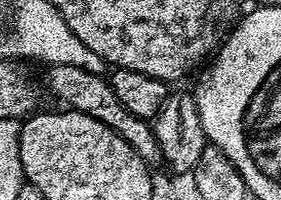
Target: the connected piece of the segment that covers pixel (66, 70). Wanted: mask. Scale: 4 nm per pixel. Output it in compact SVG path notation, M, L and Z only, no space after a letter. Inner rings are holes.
M74 64L49 65L47 70L48 75L45 76L44 82L54 97L64 101L61 103L65 107L82 112L86 116L94 116L94 120L106 124L106 128L110 128L118 136L122 136L122 140L126 140L126 144L130 144L130 148L134 148L134 152L145 164L161 161L160 145L156 139L153 123L149 119L134 116L134 112L125 108L122 100L118 100L118 96L114 96L114 88L107 77L94 72L86 72L86 68L74 68Z

